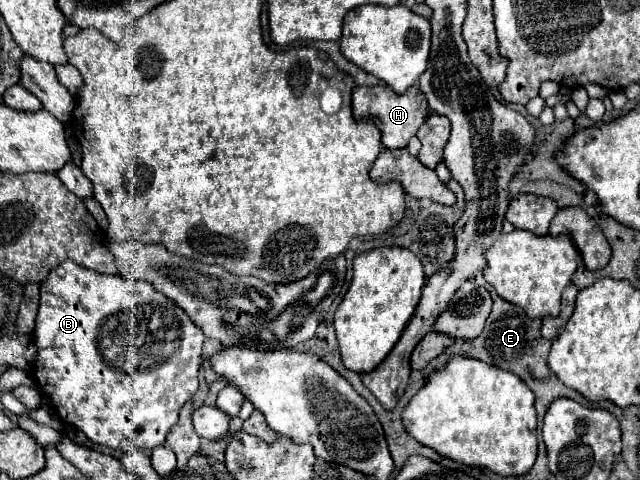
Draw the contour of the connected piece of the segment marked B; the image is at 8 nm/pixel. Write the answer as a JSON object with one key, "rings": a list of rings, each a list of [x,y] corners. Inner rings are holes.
{"rings":[[[72,261],[60,263],[60,267],[52,269],[50,275],[40,283],[40,309],[36,315],[36,327],[32,333],[32,341],[36,345],[36,357],[28,367],[28,373],[32,375],[36,387],[44,393],[50,409],[64,421],[74,425],[78,431],[82,431],[90,441],[110,447],[114,451],[132,451],[132,449],[154,449],[166,441],[168,431],[176,425],[180,409],[184,403],[192,401],[194,393],[198,391],[198,371],[202,363],[202,343],[204,333],[190,321],[190,317],[166,295],[152,289],[146,281],[128,281],[120,275],[100,275],[94,271],[88,271],[86,267],[78,267]]]}

